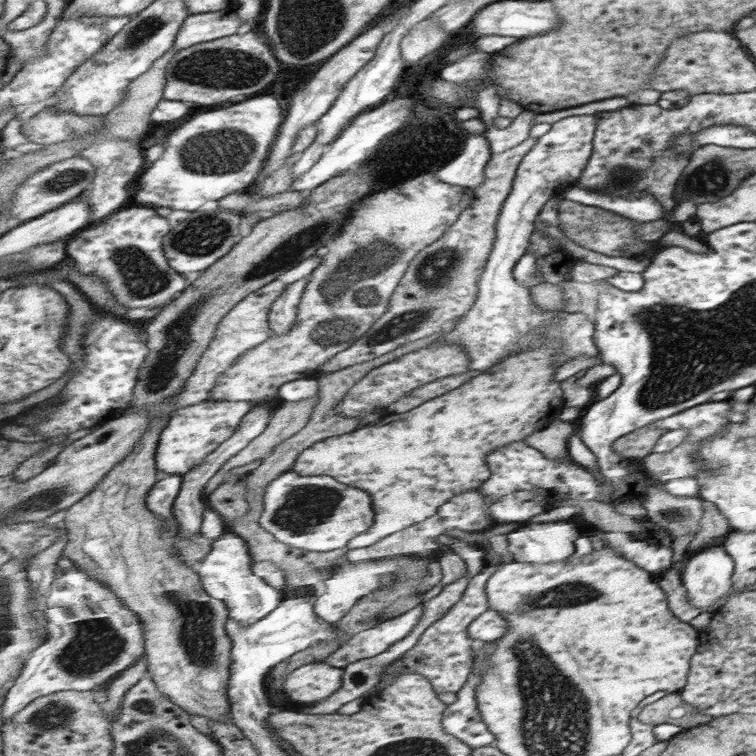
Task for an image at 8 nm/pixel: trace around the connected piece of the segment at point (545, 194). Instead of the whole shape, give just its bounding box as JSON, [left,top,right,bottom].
[432,115,599,372]

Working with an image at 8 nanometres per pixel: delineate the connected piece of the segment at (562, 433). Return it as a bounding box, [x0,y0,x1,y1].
[524,419,574,460]

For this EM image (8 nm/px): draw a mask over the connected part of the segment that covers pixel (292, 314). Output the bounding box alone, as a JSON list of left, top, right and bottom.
[271,277,309,334]

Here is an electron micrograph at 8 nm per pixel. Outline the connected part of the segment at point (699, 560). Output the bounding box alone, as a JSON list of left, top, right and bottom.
[681,545,734,612]

